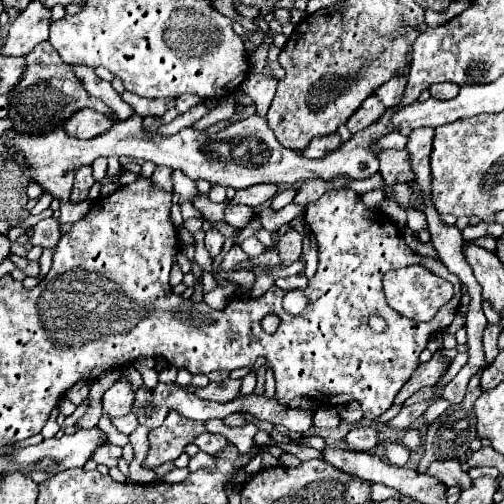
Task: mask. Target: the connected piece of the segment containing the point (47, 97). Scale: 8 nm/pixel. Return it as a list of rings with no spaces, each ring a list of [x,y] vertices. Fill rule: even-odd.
[[[49,40],[41,42],[41,46],[37,46],[31,54],[25,56],[25,72],[21,74],[21,80],[13,86],[13,90],[7,94],[7,98],[9,98],[9,102],[11,102],[11,104],[9,104],[9,118],[11,118],[13,130],[15,130],[17,134],[29,134],[29,136],[49,134],[49,132],[53,132],[59,124],[63,126],[77,110],[83,110],[83,108],[93,108],[93,110],[103,112],[103,114],[109,114],[109,116],[113,118],[113,114],[111,114],[109,106],[105,106],[105,102],[101,102],[101,100],[97,100],[97,98],[89,96],[87,90],[83,90],[83,84],[81,84],[81,80],[75,76],[73,66],[69,66],[67,62],[61,60],[61,56],[57,54],[57,50],[51,46]]]

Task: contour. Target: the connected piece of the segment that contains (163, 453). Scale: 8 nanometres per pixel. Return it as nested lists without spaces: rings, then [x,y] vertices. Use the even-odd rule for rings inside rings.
[[[171,410],[165,418],[165,422],[151,430],[149,432],[149,452],[147,452],[147,458],[143,460],[143,468],[147,470],[155,470],[157,466],[169,462],[169,460],[177,460],[183,452],[185,452],[185,446],[189,442],[193,442],[201,432],[205,432],[205,422],[195,422],[195,420],[189,420],[189,418],[183,418],[177,410]]]

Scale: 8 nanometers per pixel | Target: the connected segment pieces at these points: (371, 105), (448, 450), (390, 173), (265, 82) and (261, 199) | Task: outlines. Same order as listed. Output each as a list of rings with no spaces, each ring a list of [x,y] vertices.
[[[371,94],[355,112],[353,112],[353,118],[347,120],[347,128],[351,134],[371,126],[377,118],[381,118],[381,114],[385,112],[385,106],[381,106],[381,102],[377,102],[377,96]]]
[[[479,370],[469,380],[467,394],[465,394],[463,402],[449,406],[449,410],[445,410],[433,424],[429,424],[429,430],[425,434],[425,452],[423,452],[423,458],[421,458],[419,466],[417,466],[419,472],[425,474],[431,462],[445,462],[445,460],[451,460],[451,458],[461,458],[467,452],[469,444],[477,436],[477,418],[473,414],[473,404],[481,396],[481,392],[483,392],[483,388],[481,388],[481,370]]]
[[[385,150],[377,154],[377,160],[381,164],[381,176],[389,186],[413,180],[413,172],[409,170],[409,156],[405,150]]]
[[[261,72],[259,76],[247,76],[241,84],[241,88],[251,96],[251,100],[255,102],[257,106],[257,114],[265,116],[269,106],[271,106],[271,100],[275,96],[275,90],[277,90],[277,78],[275,76],[269,76],[267,72]]]
[[[257,184],[257,186],[249,186],[243,190],[237,190],[237,194],[229,200],[229,204],[247,204],[251,208],[257,208],[261,204],[265,204],[269,198],[273,198],[277,192],[275,184]]]

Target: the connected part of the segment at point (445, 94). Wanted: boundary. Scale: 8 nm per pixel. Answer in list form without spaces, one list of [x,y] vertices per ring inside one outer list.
[[[441,82],[441,84],[429,86],[431,96],[433,96],[433,98],[439,98],[439,100],[455,98],[455,96],[457,96],[457,90],[459,90],[459,86],[453,86],[453,82]]]

